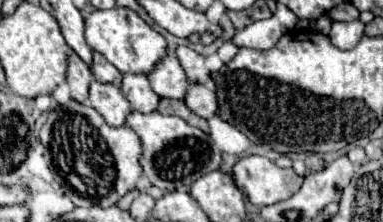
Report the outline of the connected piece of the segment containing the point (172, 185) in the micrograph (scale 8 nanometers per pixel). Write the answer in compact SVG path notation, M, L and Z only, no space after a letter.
M157 110L149 114L131 112L127 116L127 124L137 132L143 146L139 158L143 174L149 178L153 186L161 190L187 192L197 178L221 166L221 152L211 140L211 136L195 126L189 126L179 116L163 116Z

